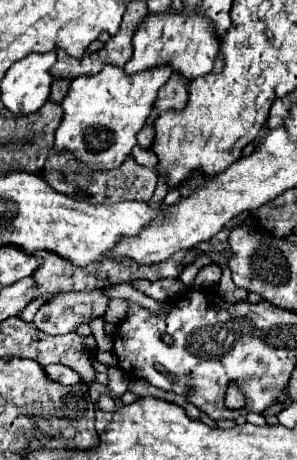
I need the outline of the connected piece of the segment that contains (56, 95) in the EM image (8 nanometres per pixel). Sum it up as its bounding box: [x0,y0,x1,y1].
[50,79,70,103]

